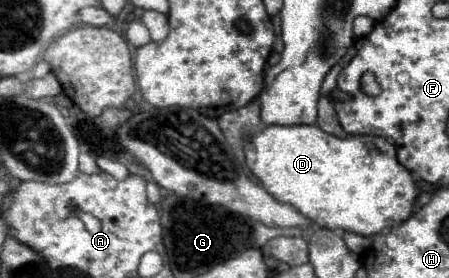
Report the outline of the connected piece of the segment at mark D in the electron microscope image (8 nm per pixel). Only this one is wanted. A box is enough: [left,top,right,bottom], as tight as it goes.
[245,125,419,237]

